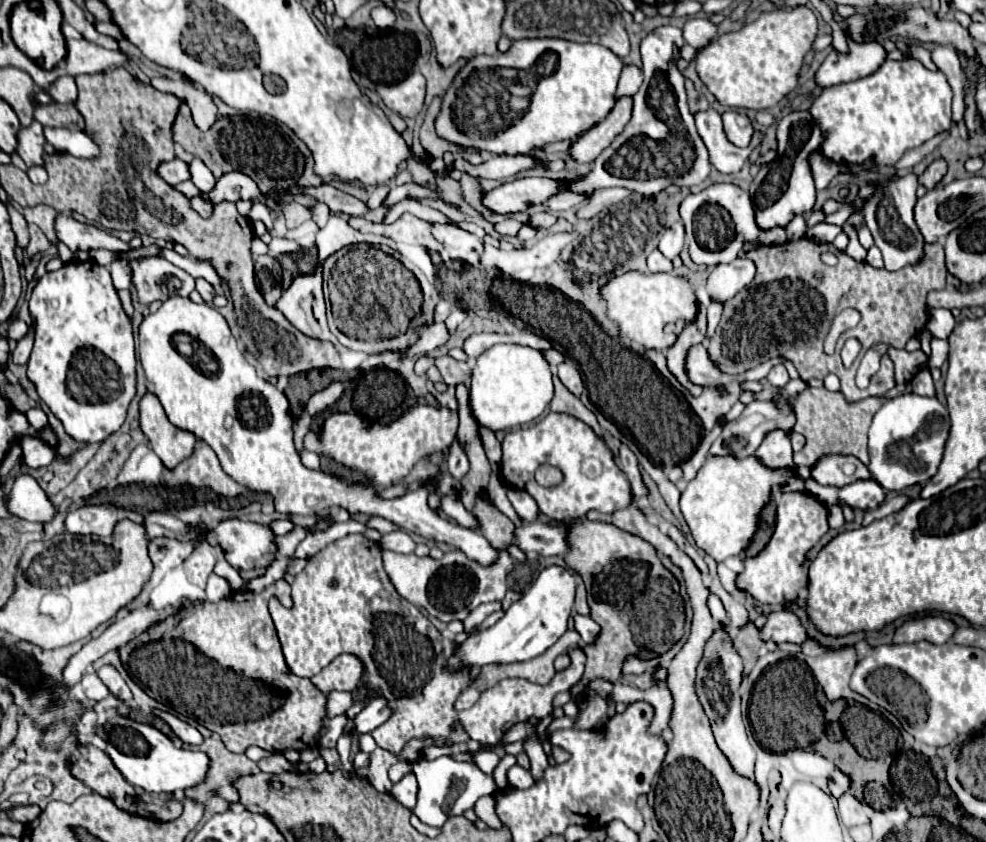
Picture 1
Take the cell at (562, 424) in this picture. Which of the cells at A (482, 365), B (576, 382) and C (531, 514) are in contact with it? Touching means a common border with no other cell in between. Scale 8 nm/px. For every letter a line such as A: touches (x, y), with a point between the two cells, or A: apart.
A: touches (529, 423)
B: apart
C: touches (530, 496)

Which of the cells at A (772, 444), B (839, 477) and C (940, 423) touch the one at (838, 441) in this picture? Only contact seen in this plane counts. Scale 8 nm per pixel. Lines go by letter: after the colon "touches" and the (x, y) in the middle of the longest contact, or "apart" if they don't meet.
A: touches (794, 461)
B: touches (841, 455)
C: touches (868, 431)

